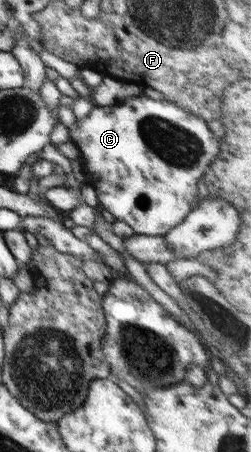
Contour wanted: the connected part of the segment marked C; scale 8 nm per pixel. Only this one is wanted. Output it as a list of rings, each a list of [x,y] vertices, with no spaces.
[[[145,94],[138,96],[128,96],[128,98],[112,104],[112,106],[95,106],[89,115],[76,123],[72,130],[72,142],[77,146],[81,153],[82,160],[86,163],[87,174],[89,174],[86,184],[92,186],[99,195],[99,203],[102,204],[116,220],[126,222],[136,234],[142,235],[161,235],[165,236],[175,225],[178,225],[190,213],[192,202],[198,196],[198,181],[203,178],[207,167],[219,153],[220,135],[214,130],[214,127],[204,121],[201,117],[191,114],[189,111],[180,109],[175,103],[164,99],[155,100]]]

